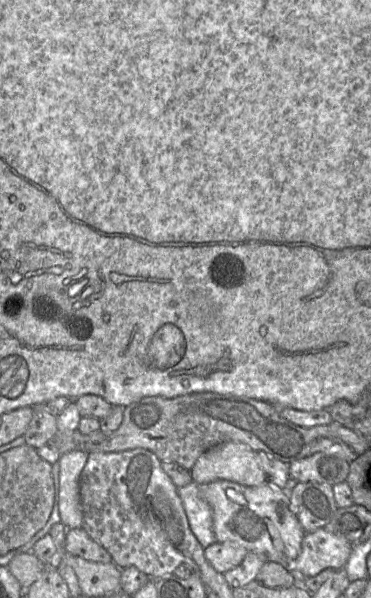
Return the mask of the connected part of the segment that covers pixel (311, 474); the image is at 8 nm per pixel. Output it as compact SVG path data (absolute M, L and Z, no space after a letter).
M317 452L289 464L289 475L297 482L335 485L345 481L349 463L341 458Z

